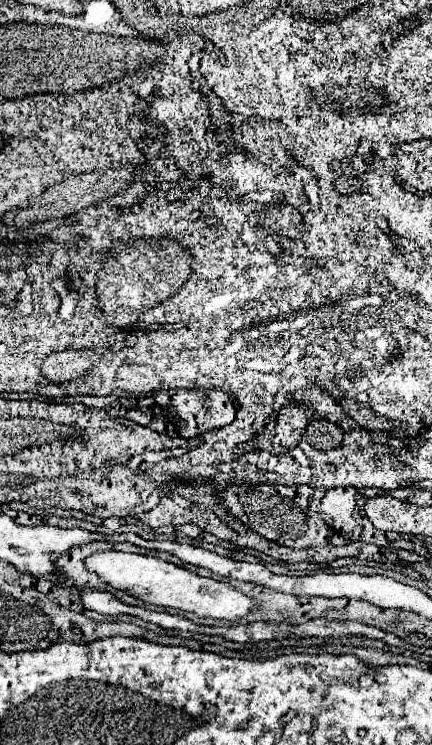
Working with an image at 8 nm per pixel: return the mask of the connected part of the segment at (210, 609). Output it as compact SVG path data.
M108 551L108 553L96 553L96 555L88 557L86 565L90 571L98 573L114 589L124 589L130 595L134 595L136 599L142 599L146 603L190 611L198 617L236 621L236 619L246 617L256 607L254 599L250 599L236 587L228 585L226 581L202 577L194 571L188 571L184 567L178 567L174 563L168 563L168 561L162 561L156 557L148 557L148 555Z

